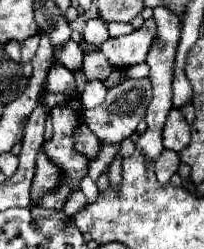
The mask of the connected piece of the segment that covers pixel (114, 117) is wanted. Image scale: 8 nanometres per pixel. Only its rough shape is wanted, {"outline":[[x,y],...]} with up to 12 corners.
{"outline":[[147,78],[107,92],[87,126],[101,142],[129,138],[151,102]]}

